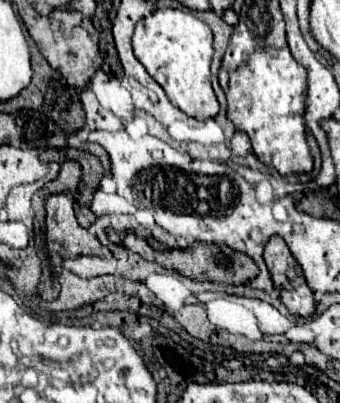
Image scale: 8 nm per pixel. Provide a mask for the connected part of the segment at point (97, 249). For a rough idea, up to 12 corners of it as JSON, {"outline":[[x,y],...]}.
{"outline":[[67,193],[47,199],[47,249],[109,257],[77,223]]}

